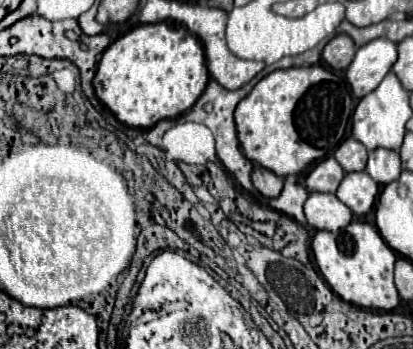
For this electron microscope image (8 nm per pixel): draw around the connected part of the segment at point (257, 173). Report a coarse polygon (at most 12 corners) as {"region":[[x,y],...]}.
{"region":[[258,164],[252,184],[266,198],[282,190],[282,178]]}

